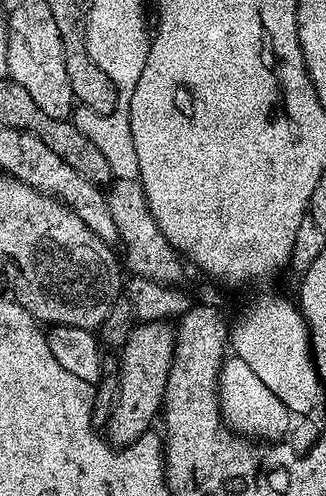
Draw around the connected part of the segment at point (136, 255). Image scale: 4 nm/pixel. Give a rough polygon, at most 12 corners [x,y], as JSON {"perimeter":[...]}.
{"perimeter":[[139,180],[107,197],[131,275],[180,283],[183,261],[158,229]]}

